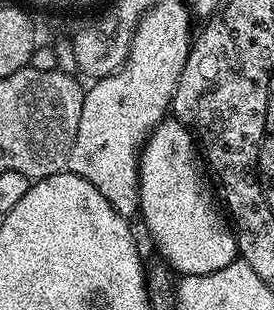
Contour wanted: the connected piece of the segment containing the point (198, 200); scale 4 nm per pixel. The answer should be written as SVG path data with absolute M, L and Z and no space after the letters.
M167 118L155 126L154 131L146 139L146 143L142 145L142 155L138 157L138 189L140 190L138 211L140 220L146 223L147 234L154 239L159 254L167 260L163 261L175 273L182 276L212 274L216 270L224 270L224 266L239 259L237 235L231 221L224 215L216 199L215 189L212 184L212 189L210 189L209 183L211 184L211 181L208 179L199 145L190 129L173 118Z

